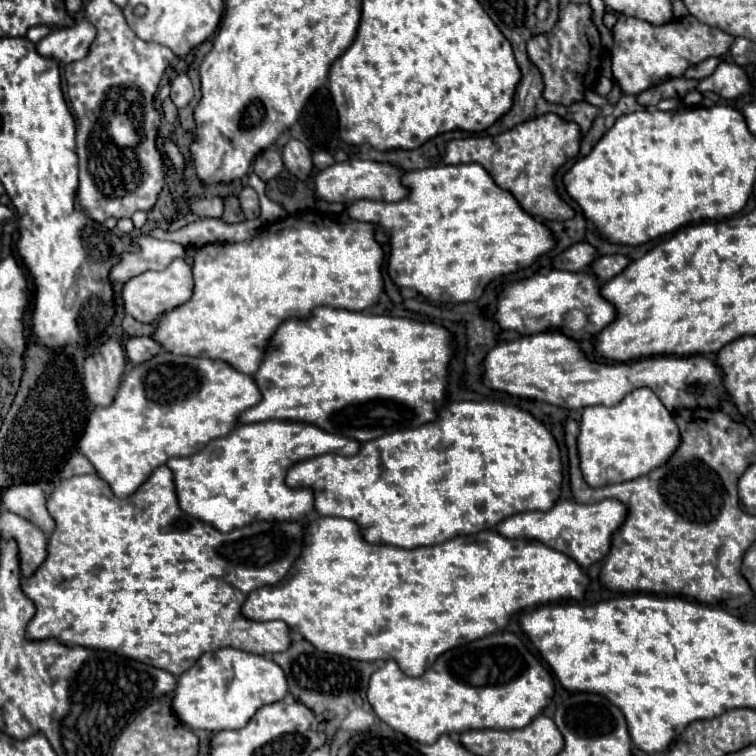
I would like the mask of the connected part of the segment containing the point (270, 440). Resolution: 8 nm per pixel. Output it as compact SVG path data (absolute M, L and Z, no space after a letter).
M266 420L254 424L240 424L226 438L212 440L202 452L192 458L170 458L168 466L174 472L176 494L180 508L194 518L214 524L220 532L230 532L234 528L246 526L254 520L302 520L306 514L314 512L314 490L312 488L290 488L286 484L286 472L294 462L314 458L326 452L354 456L360 452L360 442L348 436L336 436L316 428L308 422L290 422L290 420Z

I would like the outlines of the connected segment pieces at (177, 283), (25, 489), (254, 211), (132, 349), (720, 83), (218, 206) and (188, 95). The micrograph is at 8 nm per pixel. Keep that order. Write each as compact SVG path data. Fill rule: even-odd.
M174 260L162 272L144 272L126 282L122 298L126 314L134 316L138 322L144 324L156 322L164 312L170 312L172 308L178 308L180 304L186 304L192 298L192 268L186 260Z
M20 484L12 486L2 494L2 508L8 512L14 512L18 516L24 516L28 522L36 524L44 534L52 534L52 528L56 528L56 522L52 516L48 516L48 508L44 504L46 494L36 484Z
M246 186L242 192L240 192L240 206L242 206L242 212L248 220L254 220L260 216L260 202L258 202L258 194Z
M130 338L126 342L126 354L136 364L150 360L158 354L158 350L162 350L162 346L154 338Z
M722 62L712 76L704 78L698 82L696 90L700 93L716 92L726 100L734 100L742 94L750 94L752 92L752 80L746 74L744 68L740 68L738 64L732 62Z
M212 196L212 198L202 198L192 204L192 212L198 218L220 218L224 210L224 198L222 196Z
M186 72L178 74L172 82L172 88L170 88L170 98L172 102L178 106L178 108L184 108L190 100L192 100L192 84L190 84L190 78L186 76Z

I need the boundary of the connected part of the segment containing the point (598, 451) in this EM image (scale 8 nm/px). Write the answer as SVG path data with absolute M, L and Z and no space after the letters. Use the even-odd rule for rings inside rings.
M650 388L630 392L616 406L588 406L582 412L578 454L584 480L592 488L646 476L676 452L676 444L680 444L680 430L676 428L672 414Z

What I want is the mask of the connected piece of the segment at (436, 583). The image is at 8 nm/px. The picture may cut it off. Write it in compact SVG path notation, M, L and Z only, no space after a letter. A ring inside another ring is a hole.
M314 516L310 520L310 526L306 530L306 538L304 538L306 546L302 550L302 558L292 566L290 574L274 584L274 586L264 586L258 590L252 590L242 606L242 614L248 620L284 620L290 630L300 632L308 642L312 642L318 650L322 652L332 652L332 654L340 654L342 652L352 652L352 660L368 660L368 662L376 662L376 660L396 660L398 666L402 668L404 674L408 676L422 676L434 662L438 656L442 656L444 652L448 652L448 648L456 648L460 644L468 644L472 640L480 640L484 636L490 636L498 630L502 630L510 618L518 612L522 612L524 608L532 608L538 604L548 604L548 602L558 602L558 600L582 600L586 594L586 588L590 584L588 574L580 568L580 564L576 560L572 560L570 556L566 556L564 552L552 550L550 546L538 542L538 540L518 540L518 538L506 538L496 530L482 530L478 534L470 534L470 536L458 536L452 538L444 544L434 544L434 546L418 546L412 550L406 548L398 548L398 546L390 546L390 544L368 544L362 536L360 526L354 520L346 520L346 518L326 518L326 516Z

